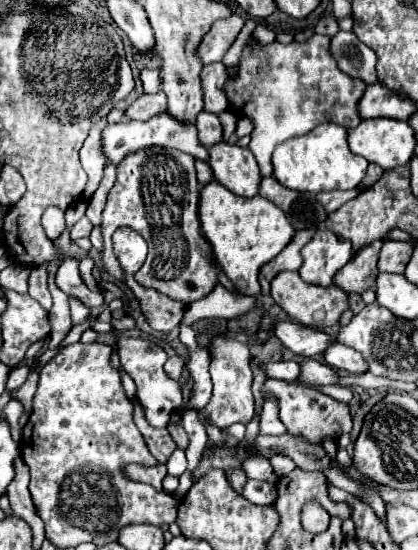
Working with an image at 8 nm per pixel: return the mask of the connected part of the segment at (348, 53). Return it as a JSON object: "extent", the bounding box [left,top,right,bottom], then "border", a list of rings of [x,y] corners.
{"extent":[328,31,376,85],"border":[[[338,31],[332,37],[328,51],[336,59],[338,69],[342,69],[352,79],[362,79],[366,85],[376,81],[376,53],[360,43],[354,33]]]}

